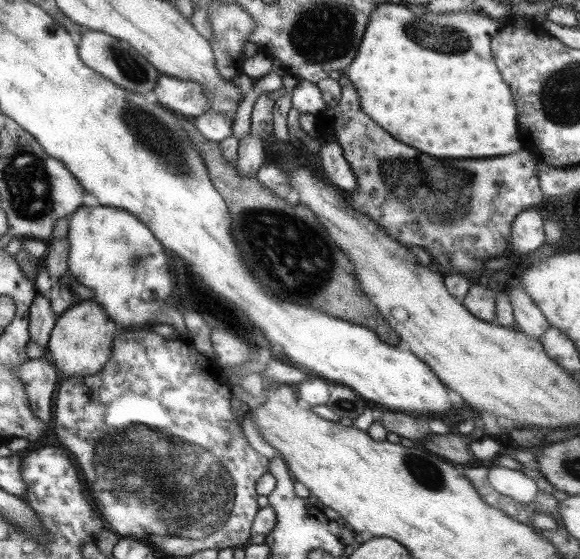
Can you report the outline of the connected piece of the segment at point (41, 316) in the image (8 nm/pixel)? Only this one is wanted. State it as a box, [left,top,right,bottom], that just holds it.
[27,292,55,356]

